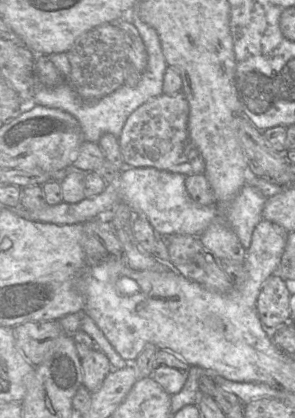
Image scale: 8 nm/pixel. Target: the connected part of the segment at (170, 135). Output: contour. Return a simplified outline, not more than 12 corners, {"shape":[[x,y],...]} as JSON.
{"shape":[[183,92],[151,98],[119,137],[123,161],[205,172]]}

